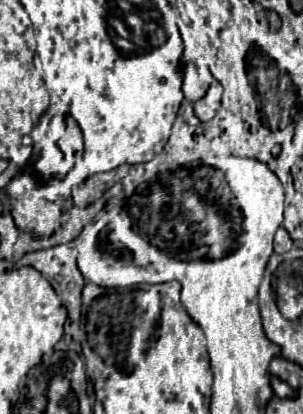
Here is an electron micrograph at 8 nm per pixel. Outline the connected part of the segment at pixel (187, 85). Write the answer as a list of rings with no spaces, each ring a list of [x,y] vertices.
[[[184,63],[182,67],[182,91],[184,91],[184,97],[188,101],[198,101],[204,93],[206,93],[206,87],[212,83],[212,75],[206,67],[196,67],[192,63]]]

